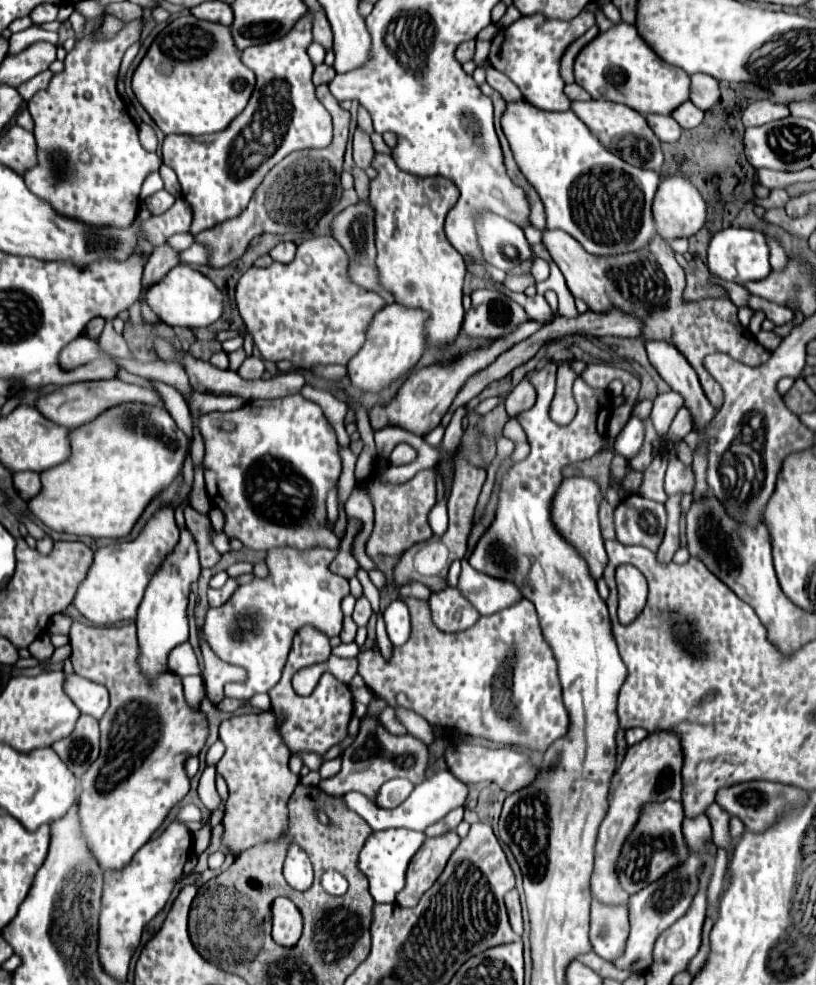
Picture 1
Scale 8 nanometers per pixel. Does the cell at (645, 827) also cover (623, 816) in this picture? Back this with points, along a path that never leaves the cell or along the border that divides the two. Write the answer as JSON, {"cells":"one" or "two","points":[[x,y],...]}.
{"cells":"two","points":[[616,874],[615,863],[618,854],[628,834],[631,833],[631,829],[635,826],[642,806],[645,806],[648,802],[663,802],[669,799]]}

